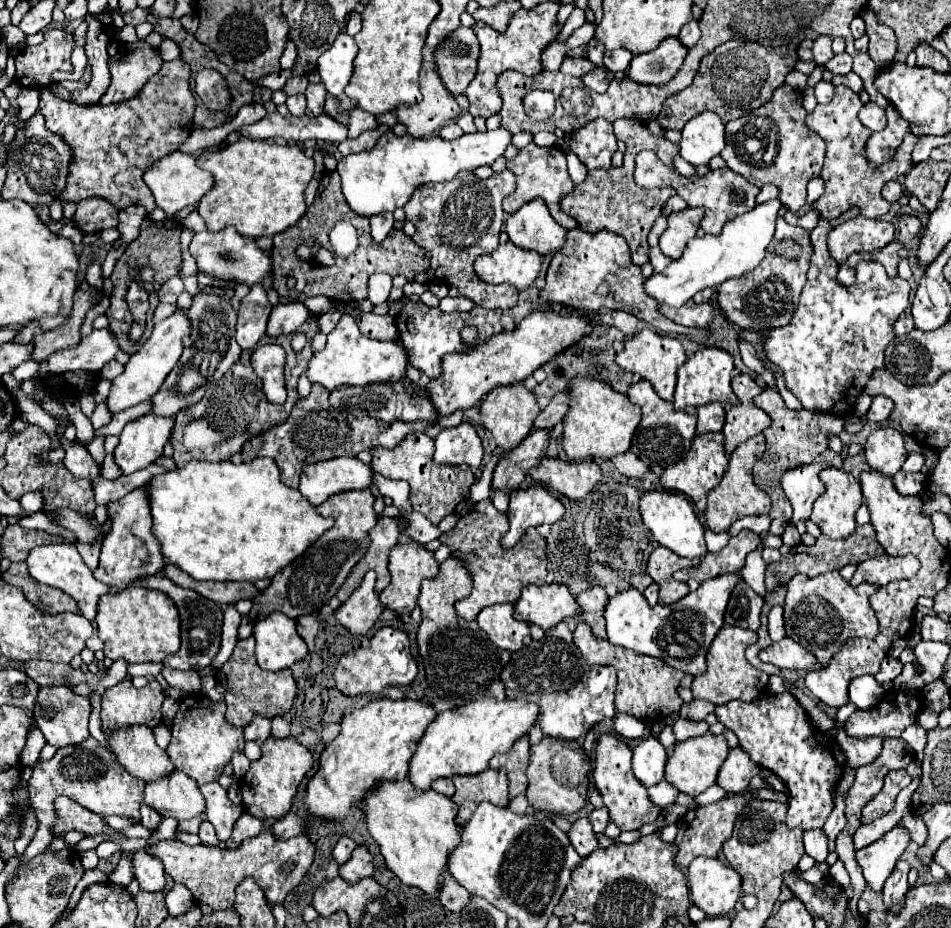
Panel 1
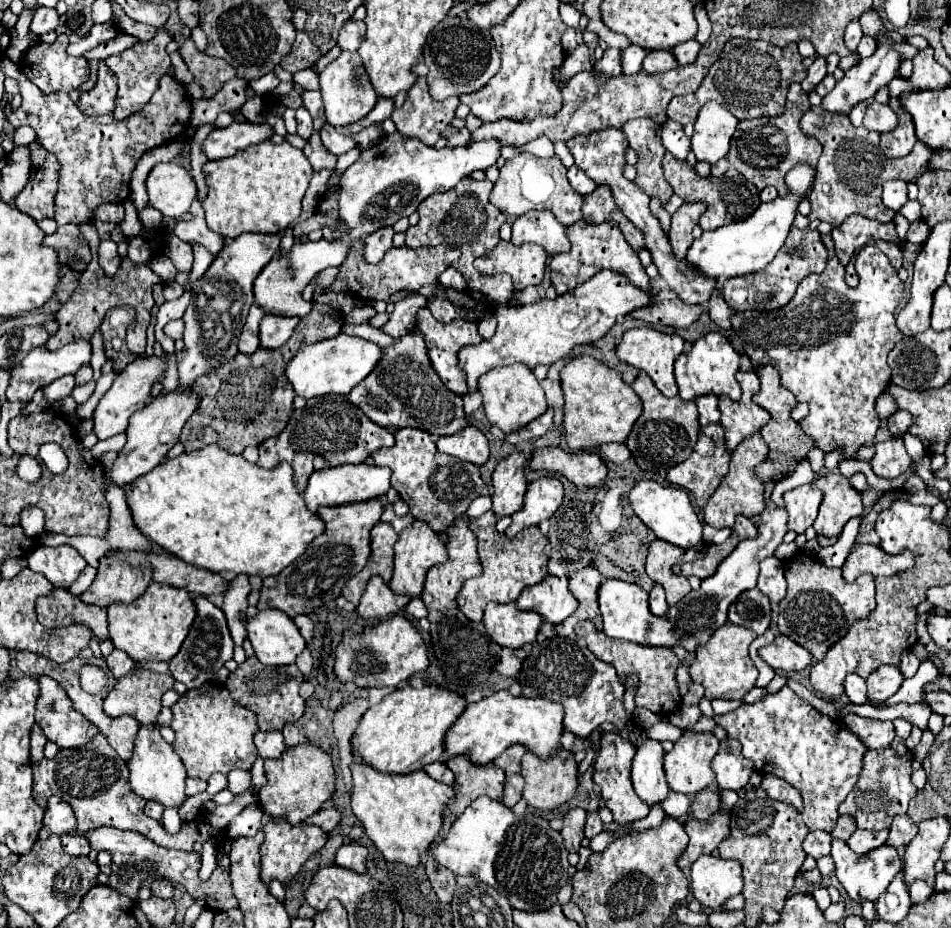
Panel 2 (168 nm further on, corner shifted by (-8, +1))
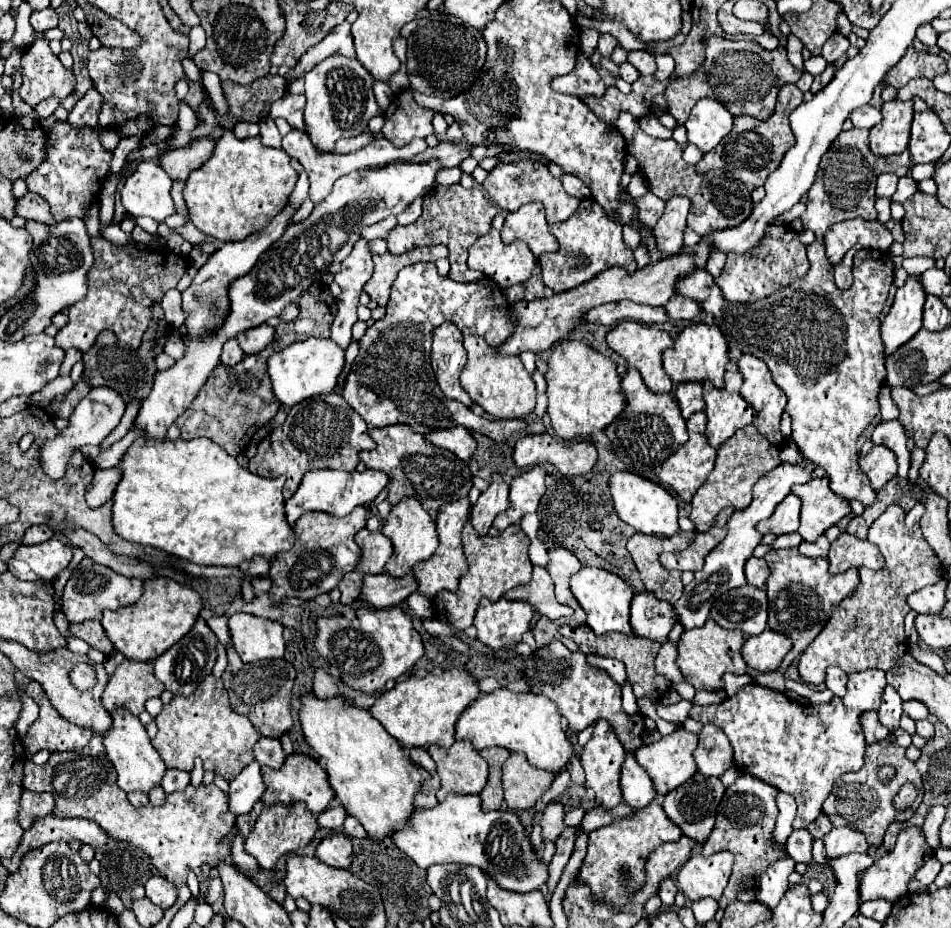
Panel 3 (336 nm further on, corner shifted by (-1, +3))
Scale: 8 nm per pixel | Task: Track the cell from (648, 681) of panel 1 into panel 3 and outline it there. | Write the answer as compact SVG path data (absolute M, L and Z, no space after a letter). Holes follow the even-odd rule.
M563 624L559 628L559 632L563 636L567 636L567 638L571 638L579 646L579 650L585 652L585 654L609 656L609 658L615 658L615 660L623 662L625 664L625 670L627 670L627 680L633 686L635 698L653 698L653 700L659 700L671 688L671 682L665 676L659 676L655 672L655 666L653 666L653 660L655 660L659 648L661 648L659 642L649 640L649 638L641 638L641 636L623 636L623 634L617 634L617 632L607 632L603 636L597 636L585 624L583 626L577 626L577 628L571 628L571 626Z

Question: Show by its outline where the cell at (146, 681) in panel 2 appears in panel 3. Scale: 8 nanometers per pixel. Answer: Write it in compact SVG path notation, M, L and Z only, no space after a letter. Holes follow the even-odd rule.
M123 660L109 678L101 700L107 710L123 706L139 716L145 710L145 702L153 696L161 696L163 690L163 684L153 676L153 662Z

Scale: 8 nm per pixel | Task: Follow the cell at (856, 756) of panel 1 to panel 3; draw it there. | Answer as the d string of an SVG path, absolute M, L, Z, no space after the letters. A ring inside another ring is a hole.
M869 710L861 716L861 726L863 726L863 732L865 732L865 740L867 744L873 744L873 742L879 742L883 740L889 730L879 722L877 718L877 710Z

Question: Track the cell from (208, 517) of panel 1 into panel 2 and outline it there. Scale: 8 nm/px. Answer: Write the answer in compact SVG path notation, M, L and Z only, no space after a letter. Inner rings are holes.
M216 444L164 460L152 472L132 482L132 494L126 500L142 534L180 560L210 572L274 576L302 556L306 546L326 528L322 518L308 510L304 498L294 488L292 466L288 462L280 462L274 470L262 470L244 456L228 454Z

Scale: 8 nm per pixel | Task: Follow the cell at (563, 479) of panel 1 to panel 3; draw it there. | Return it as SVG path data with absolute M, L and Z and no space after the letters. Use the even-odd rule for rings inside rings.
M547 432L521 436L515 442L513 460L521 468L541 462L553 464L561 474L585 474L597 462L597 448L589 440L557 442Z

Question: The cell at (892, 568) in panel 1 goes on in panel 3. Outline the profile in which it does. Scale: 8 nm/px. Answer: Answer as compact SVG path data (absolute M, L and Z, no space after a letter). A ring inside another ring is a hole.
M841 534L831 544L827 558L829 558L829 572L831 574L845 572L851 566L855 566L855 568L867 566L871 570L879 570L885 566L883 556L879 554L879 550L873 544L861 542L851 534Z

